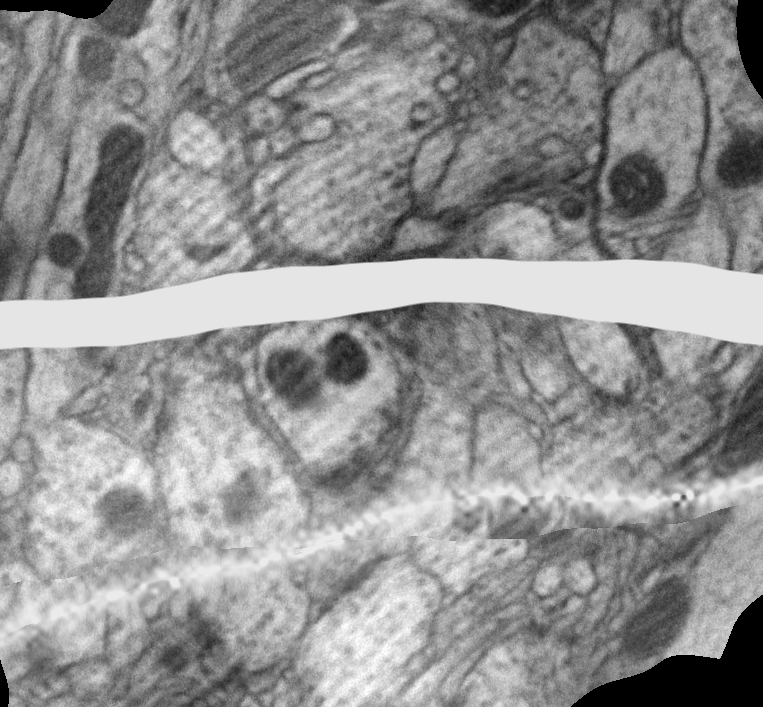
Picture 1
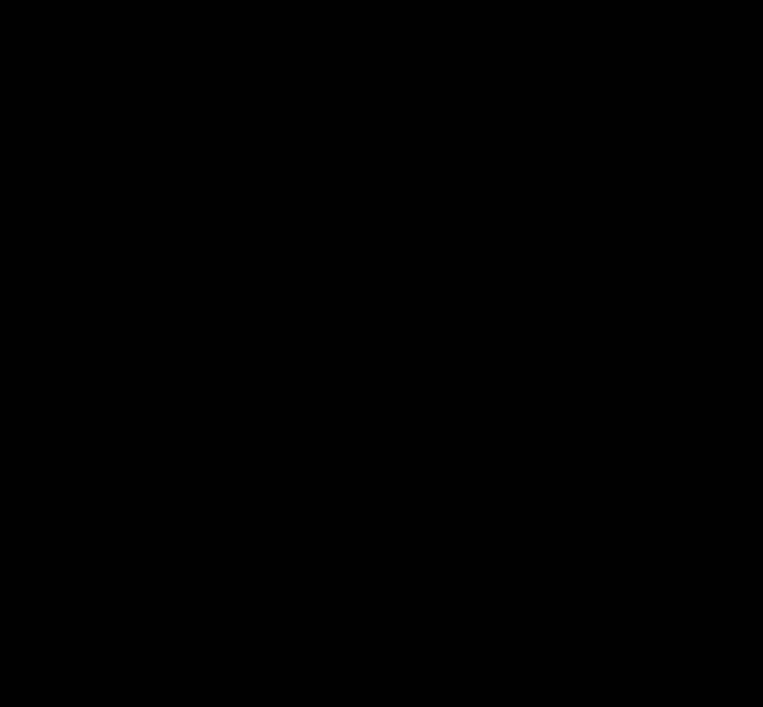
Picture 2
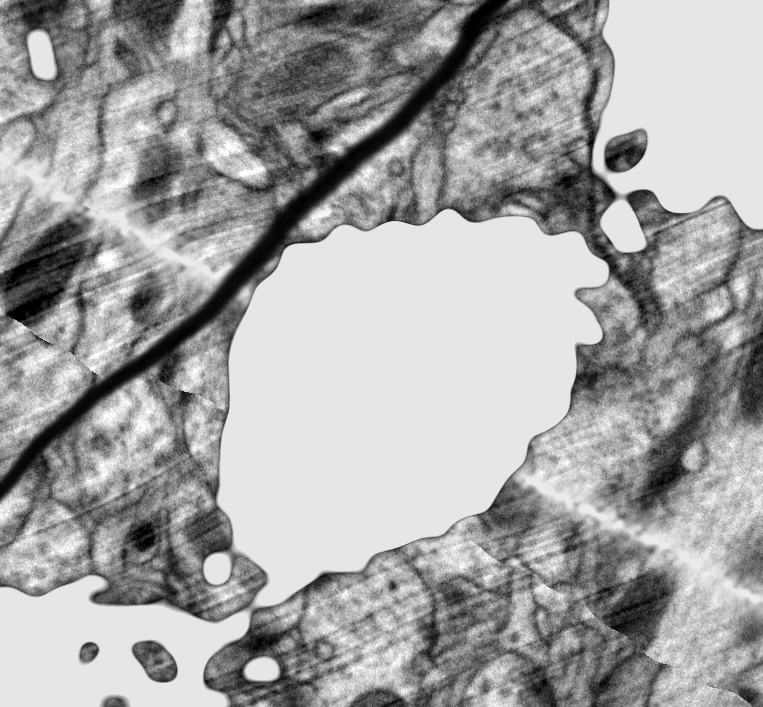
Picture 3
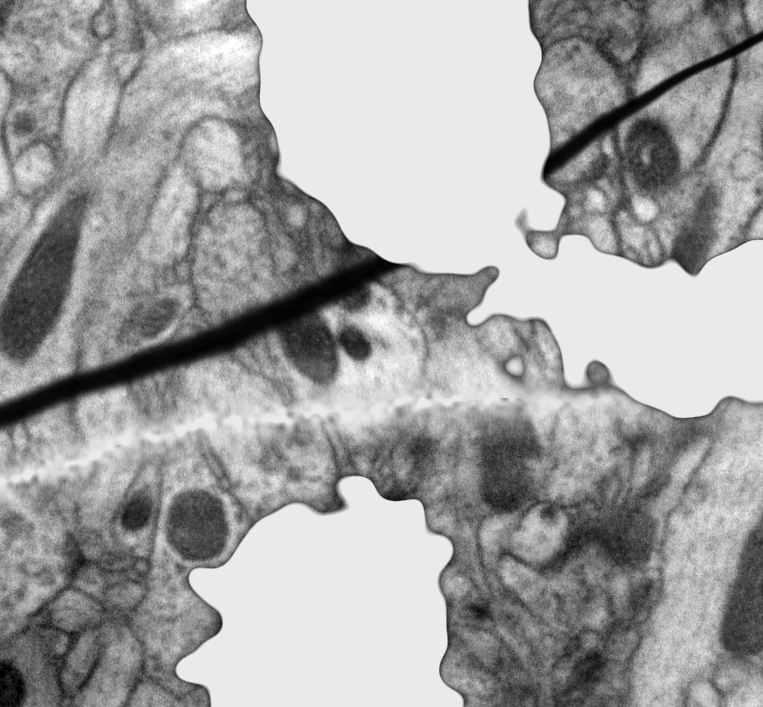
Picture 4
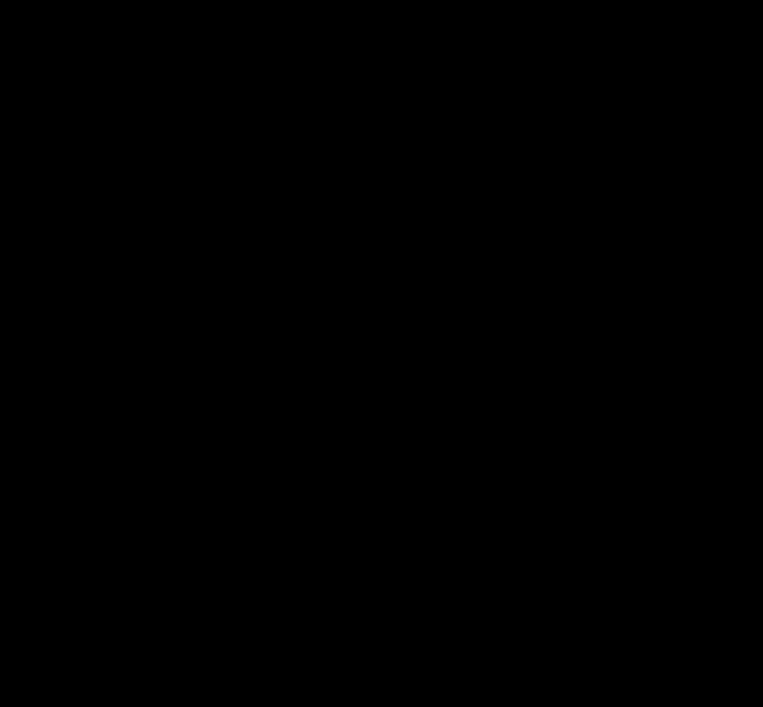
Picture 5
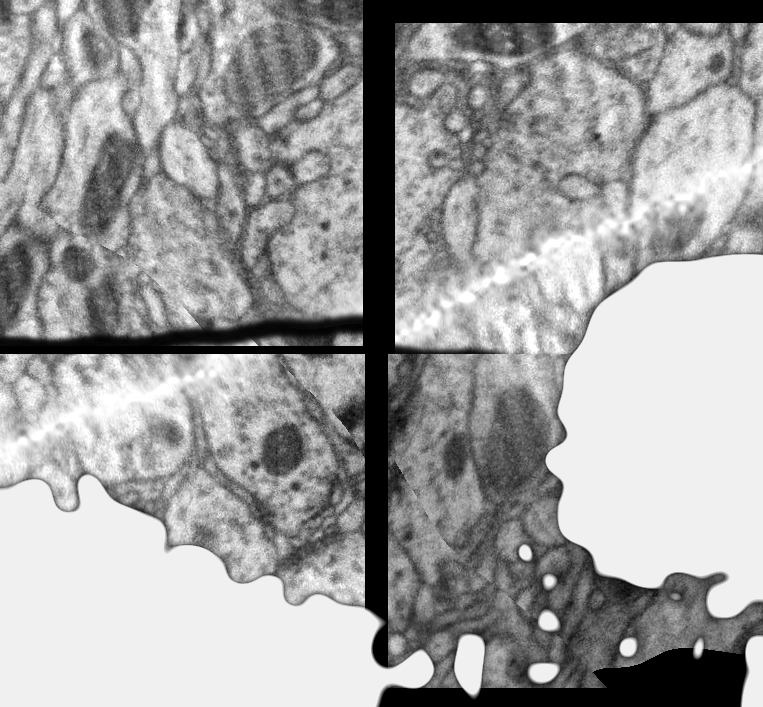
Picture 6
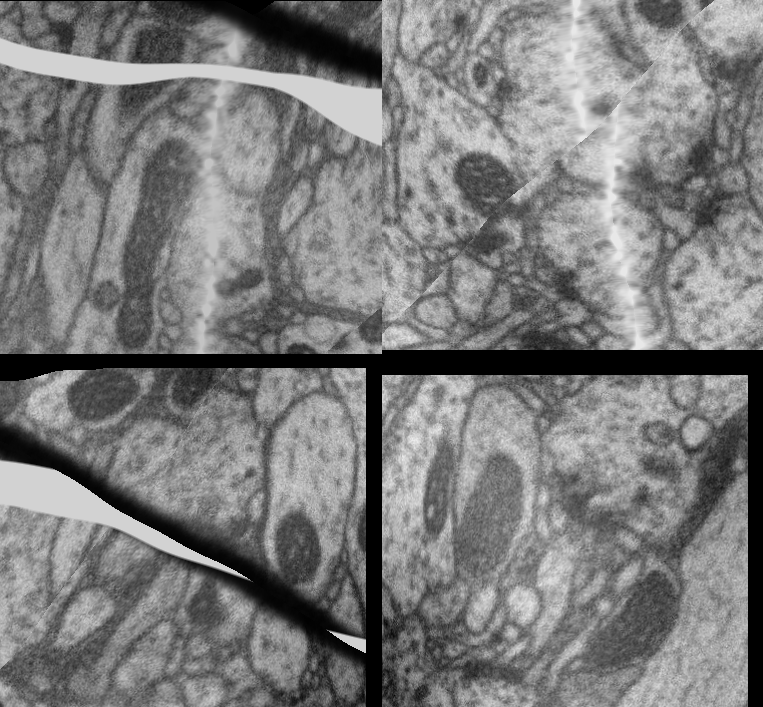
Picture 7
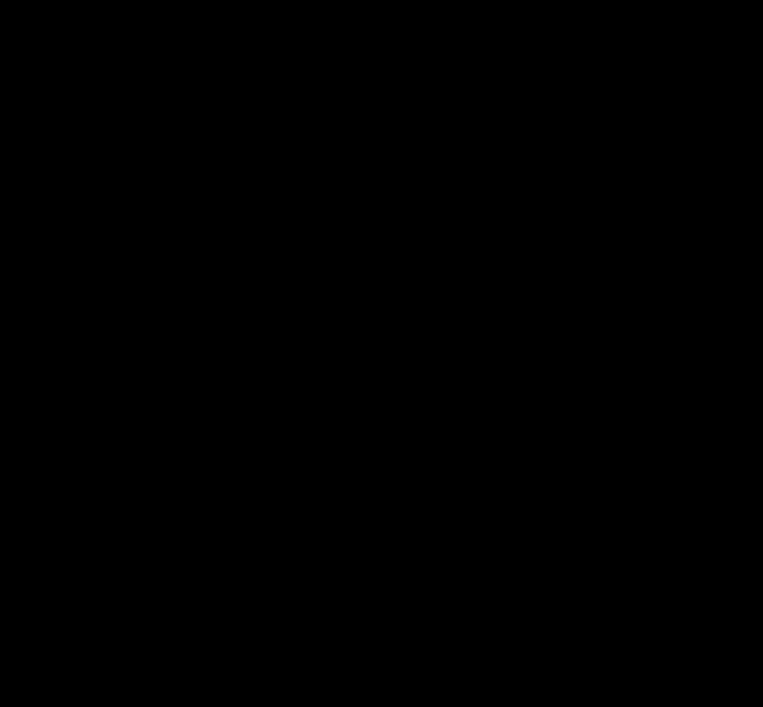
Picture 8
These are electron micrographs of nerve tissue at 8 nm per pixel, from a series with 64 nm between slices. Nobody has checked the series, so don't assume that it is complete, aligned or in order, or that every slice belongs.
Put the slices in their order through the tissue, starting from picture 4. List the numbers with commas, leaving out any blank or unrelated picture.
4, 3, 6, 1, 7

